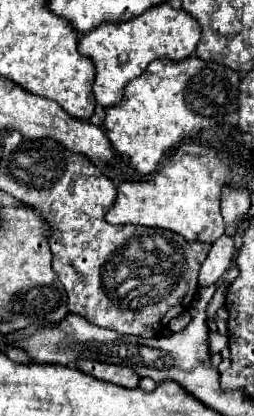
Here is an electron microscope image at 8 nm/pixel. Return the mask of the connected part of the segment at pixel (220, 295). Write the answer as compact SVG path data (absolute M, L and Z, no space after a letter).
M224 284L220 285L217 288L213 298L211 299L211 301L208 304L207 317L215 317L217 310L221 306L224 306L224 304L225 304L224 301L226 299L227 289L228 288Z

